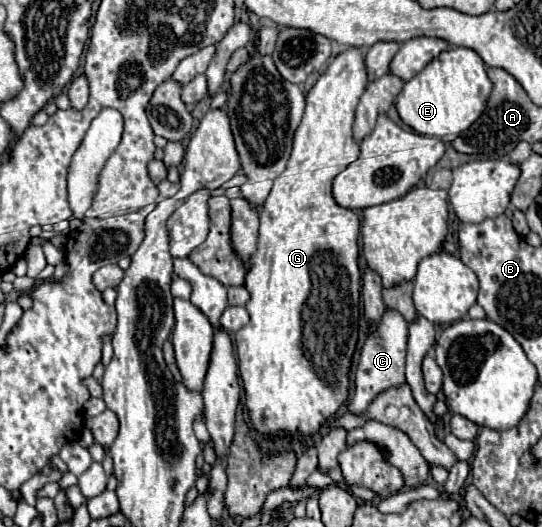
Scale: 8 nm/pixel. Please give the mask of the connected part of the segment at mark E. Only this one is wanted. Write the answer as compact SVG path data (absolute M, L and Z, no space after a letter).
M452 48L432 60L420 74L408 80L398 94L398 114L418 134L426 136L448 136L462 134L468 130L484 112L486 100L492 92L492 82L486 74L484 60L470 48Z

